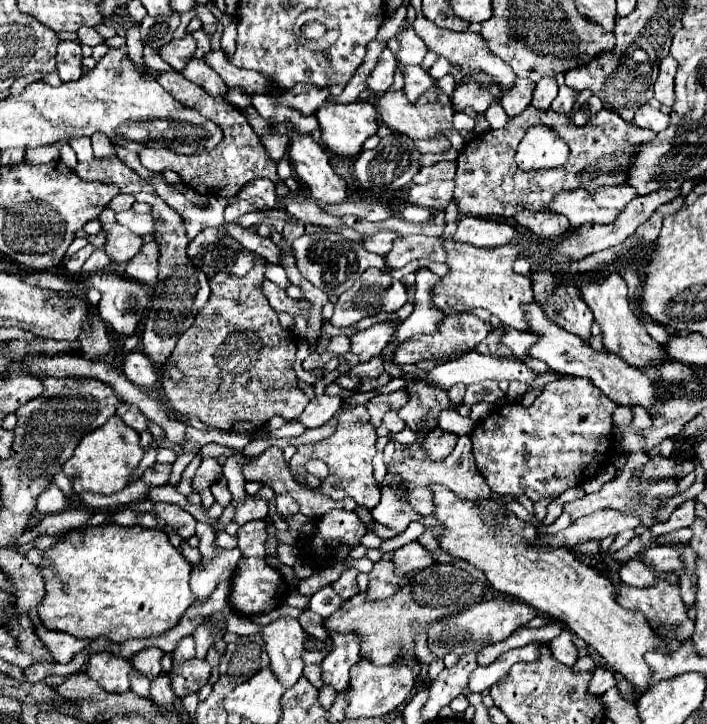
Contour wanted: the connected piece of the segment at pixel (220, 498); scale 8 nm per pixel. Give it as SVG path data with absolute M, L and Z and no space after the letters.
M220 478L216 484L212 484L210 490L212 490L212 496L216 498L218 504L228 506L228 504L232 502L232 494L230 494L230 490L228 490L228 482L226 482L224 478Z

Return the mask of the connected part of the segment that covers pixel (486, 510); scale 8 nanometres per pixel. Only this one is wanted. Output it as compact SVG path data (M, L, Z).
M432 484L432 496L436 520L444 526L444 534L438 536L444 552L482 570L494 590L532 604L540 614L548 614L570 626L614 672L622 674L640 692L648 692L652 670L644 654L650 650L670 652L670 646L650 628L642 612L616 604L616 586L604 574L582 564L574 552L566 548L546 550L530 546L538 536L536 526L520 520L494 498L460 500L456 492L436 484Z

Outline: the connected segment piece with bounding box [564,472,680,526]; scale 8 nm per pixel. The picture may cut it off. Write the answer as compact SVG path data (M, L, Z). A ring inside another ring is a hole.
M620 472L614 480L604 484L596 494L586 494L580 500L564 504L564 510L570 512L572 520L578 520L580 516L612 508L612 510L618 510L618 512L632 512L632 516L640 516L640 524L642 526L652 526L656 516L664 508L664 504L670 498L678 496L678 494L680 494L678 480L672 480L672 478L664 478L662 480L662 478L658 478L658 480L646 480L646 484L644 484L640 478L634 478L630 472Z

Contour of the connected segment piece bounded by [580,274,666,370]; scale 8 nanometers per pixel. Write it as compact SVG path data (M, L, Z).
M608 274L596 282L582 280L580 294L582 294L584 302L592 308L594 320L600 324L600 330L604 334L604 350L620 356L624 362L628 362L630 366L636 366L640 370L646 368L648 360L664 360L666 358L660 344L644 330L644 326L638 322L636 314L632 312L632 308L628 304L626 282L620 274Z

